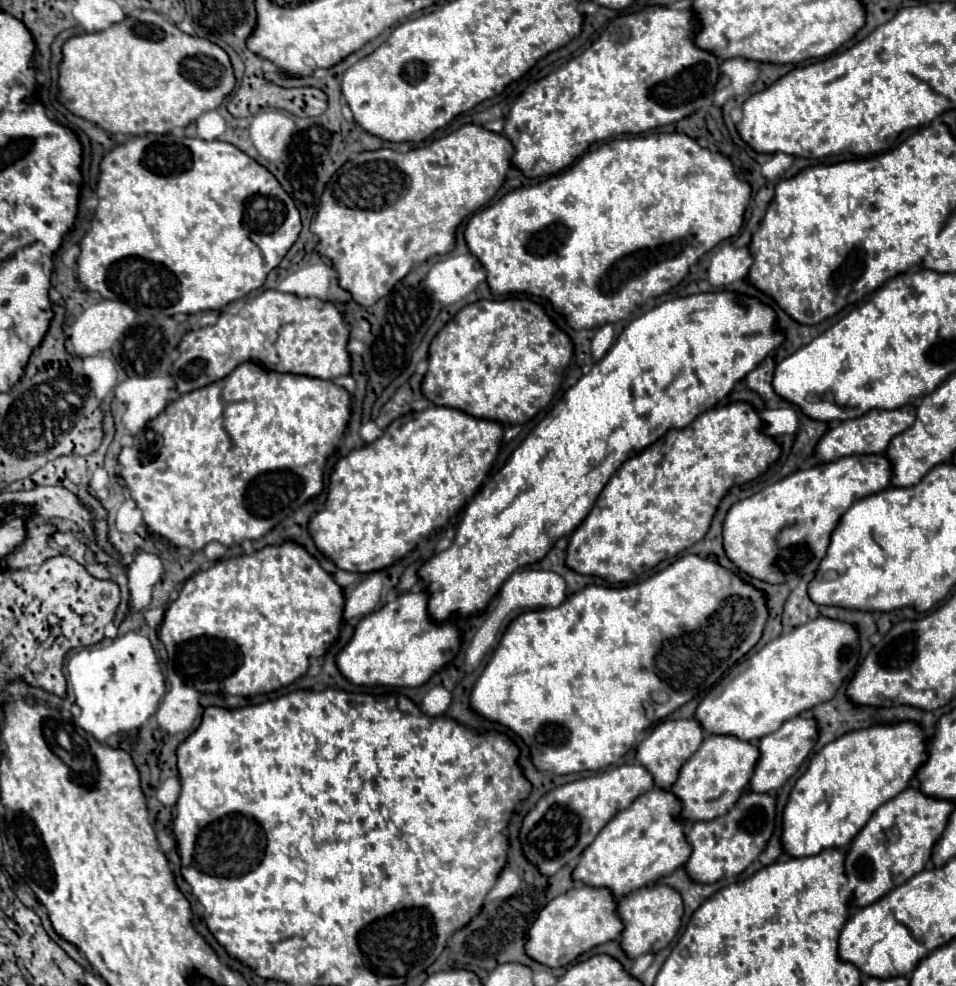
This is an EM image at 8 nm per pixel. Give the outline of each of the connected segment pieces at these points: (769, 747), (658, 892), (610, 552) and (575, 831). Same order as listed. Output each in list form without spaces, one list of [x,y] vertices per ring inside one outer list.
[[[794,717],[794,719],[786,721],[778,731],[762,737],[758,741],[760,757],[754,767],[752,779],[750,779],[750,791],[770,793],[770,791],[780,789],[798,771],[802,761],[812,751],[816,739],[818,739],[818,731],[816,731],[816,721],[812,717]]]
[[[650,885],[634,891],[632,895],[626,895],[618,899],[616,915],[624,923],[620,947],[630,957],[636,959],[646,953],[658,953],[660,949],[668,947],[668,943],[676,937],[680,929],[680,919],[684,913],[684,905],[680,899],[680,893],[674,891],[668,885]]]
[[[726,403],[698,415],[688,427],[672,429],[652,447],[646,447],[636,457],[628,459],[616,475],[606,483],[588,517],[570,535],[566,549],[566,567],[580,575],[596,575],[606,583],[630,583],[644,571],[650,571],[660,561],[670,559],[696,541],[700,541],[718,509],[726,491],[758,477],[780,457],[780,447],[774,439],[762,433],[762,421],[748,403]]]
[[[624,765],[548,791],[522,821],[518,839],[524,857],[534,863],[544,877],[554,875],[558,869],[576,863],[610,819],[650,789],[654,789],[654,779],[642,765]]]

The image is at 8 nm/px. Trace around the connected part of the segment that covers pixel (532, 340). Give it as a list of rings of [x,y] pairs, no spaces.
[[[482,299],[458,311],[432,339],[428,351],[428,371],[422,379],[422,395],[434,405],[460,409],[478,419],[496,421],[500,425],[518,425],[532,419],[552,401],[570,359],[570,337],[550,321],[540,305],[530,299]]]

